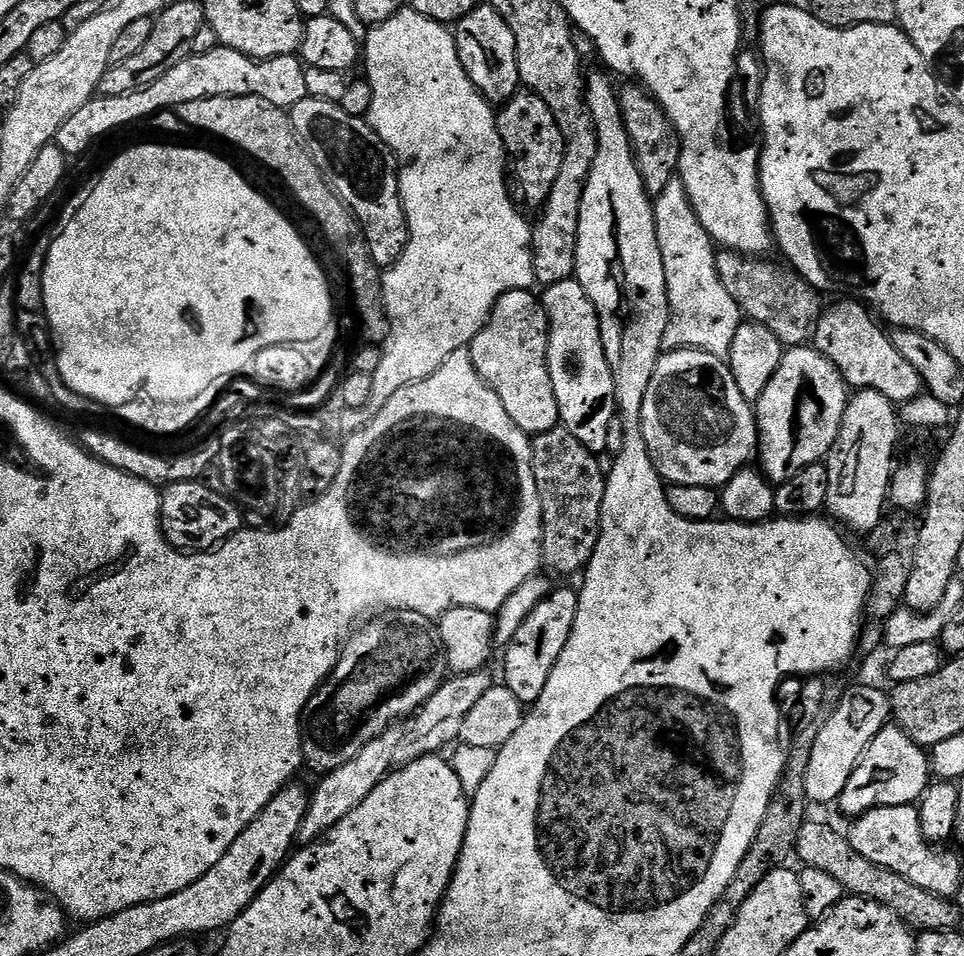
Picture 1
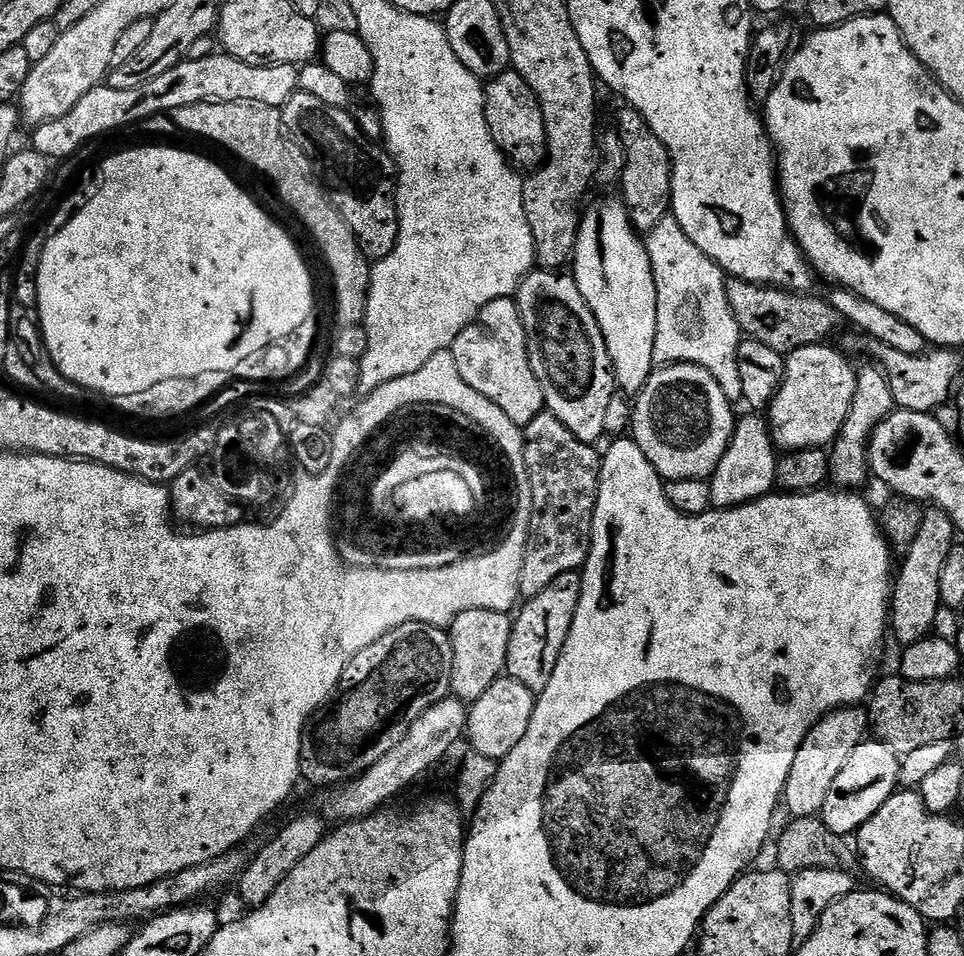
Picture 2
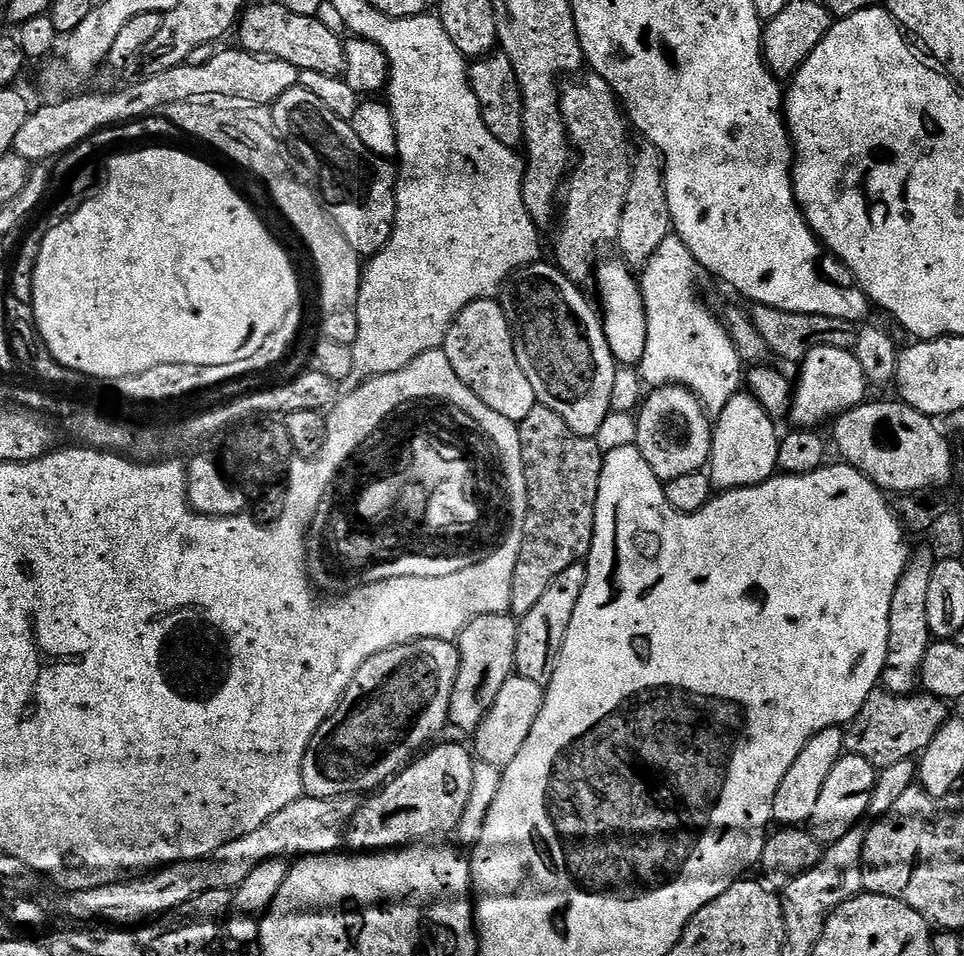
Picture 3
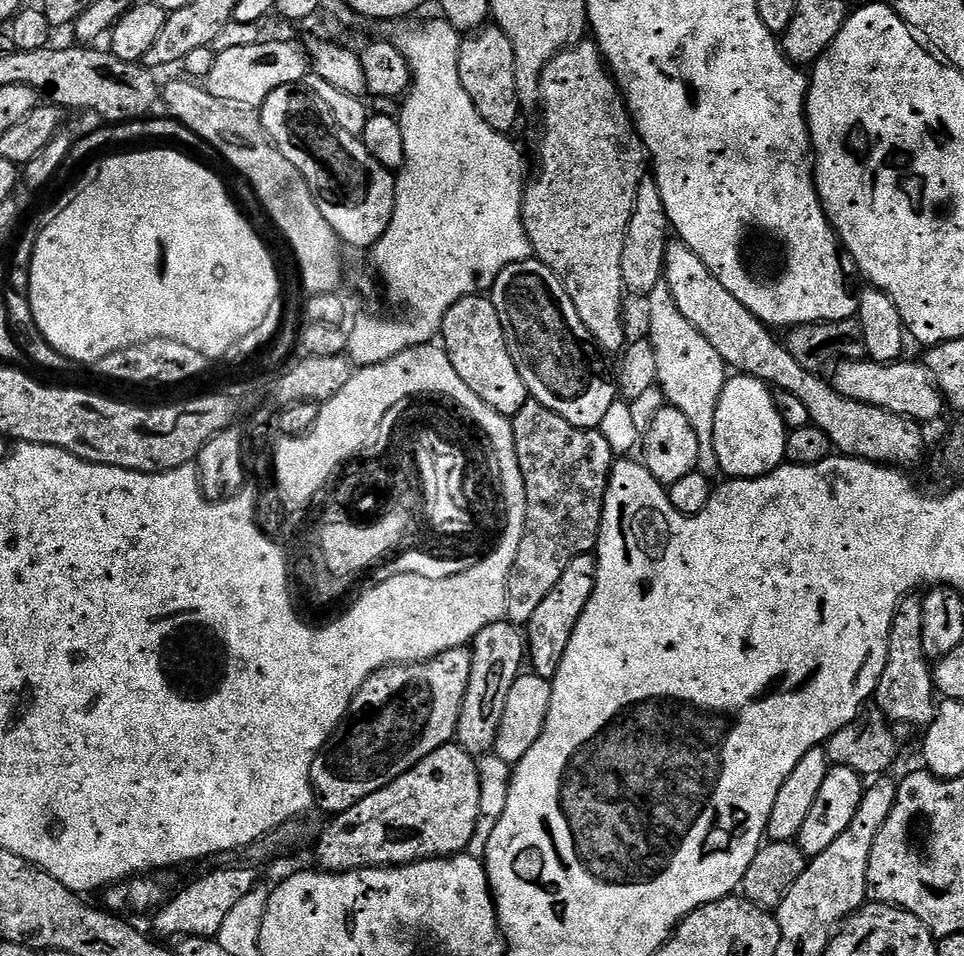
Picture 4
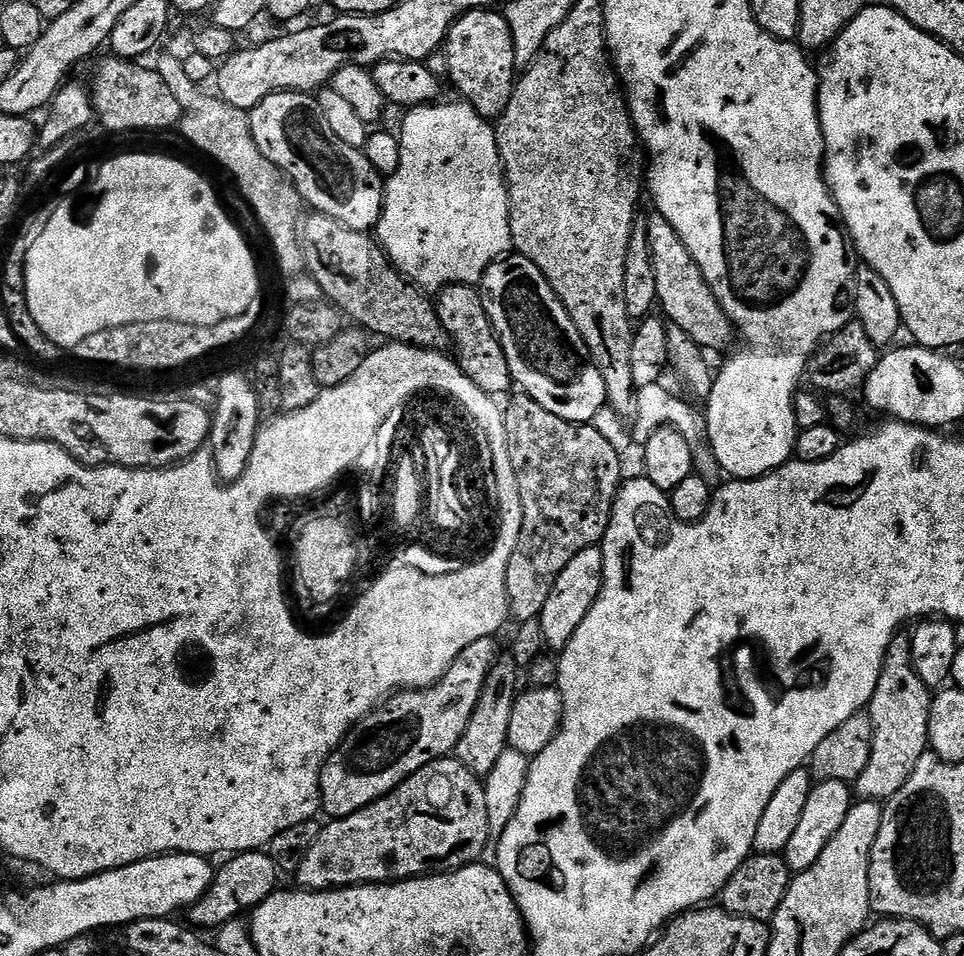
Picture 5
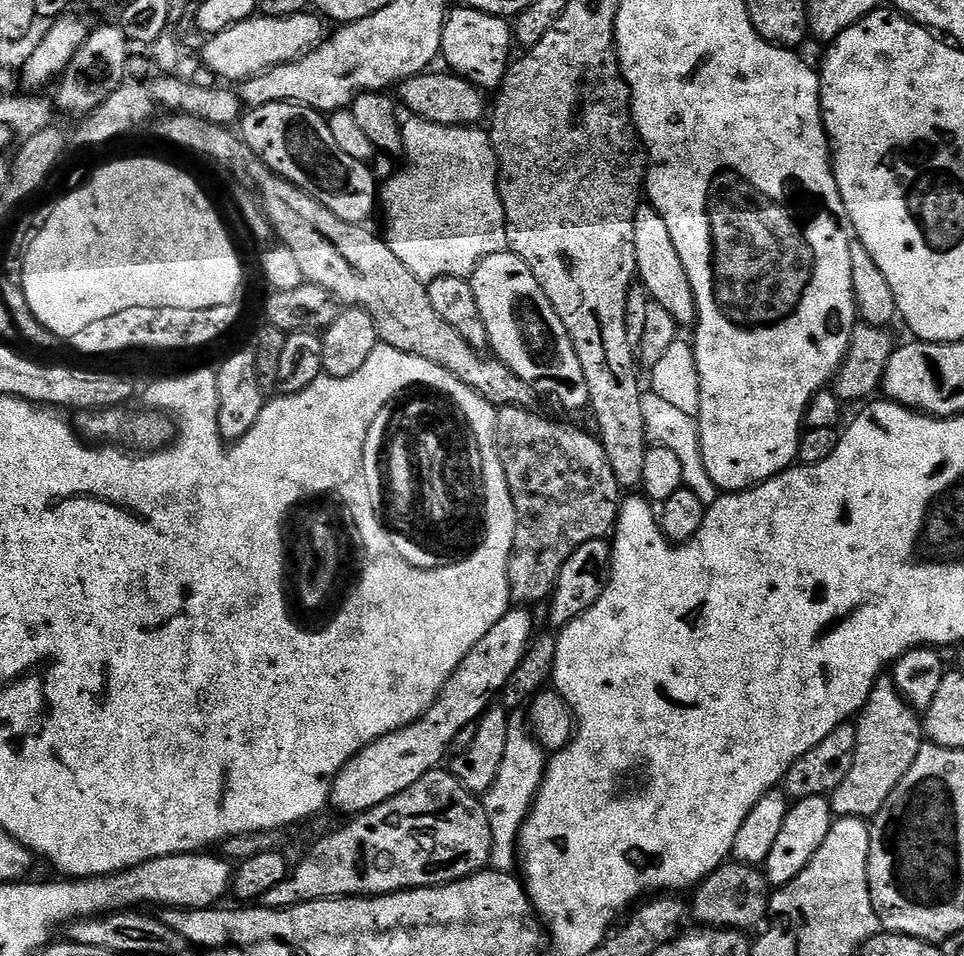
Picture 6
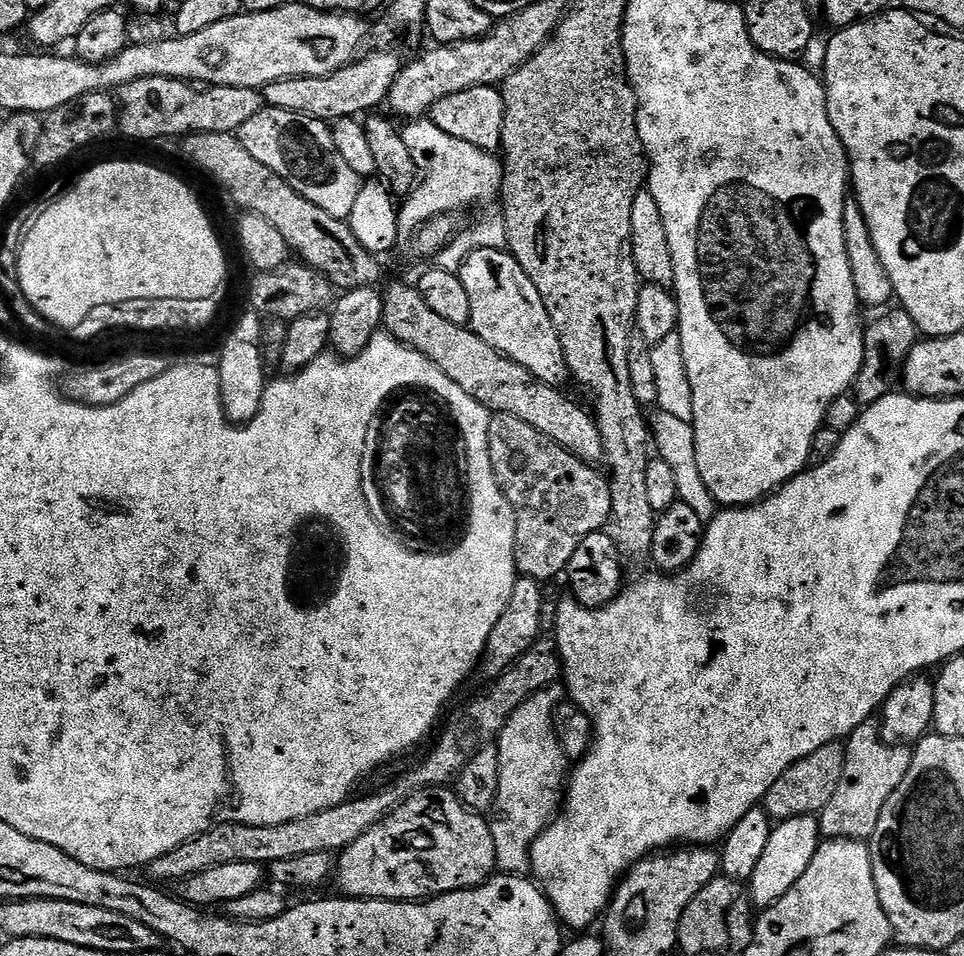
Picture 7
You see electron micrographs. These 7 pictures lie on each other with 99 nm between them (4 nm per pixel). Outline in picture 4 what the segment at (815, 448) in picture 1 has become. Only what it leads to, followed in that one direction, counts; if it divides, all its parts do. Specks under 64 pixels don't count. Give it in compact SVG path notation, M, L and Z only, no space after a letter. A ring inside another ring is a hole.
M867 358L863 360L845 360L835 365L830 376L832 387L851 400L866 402L882 410L904 416L907 420L925 422L936 420L946 412L946 401L936 387L935 380L923 363L911 364L908 358L901 358L894 364L878 364Z

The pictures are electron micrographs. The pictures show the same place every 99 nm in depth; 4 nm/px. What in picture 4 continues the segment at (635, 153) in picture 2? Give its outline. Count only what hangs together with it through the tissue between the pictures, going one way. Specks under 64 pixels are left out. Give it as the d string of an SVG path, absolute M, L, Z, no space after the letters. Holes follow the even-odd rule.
M646 176L635 194L635 210L627 227L626 242L622 248L622 278L625 291L647 297L663 281L665 250L670 238L668 215L661 191L653 177Z

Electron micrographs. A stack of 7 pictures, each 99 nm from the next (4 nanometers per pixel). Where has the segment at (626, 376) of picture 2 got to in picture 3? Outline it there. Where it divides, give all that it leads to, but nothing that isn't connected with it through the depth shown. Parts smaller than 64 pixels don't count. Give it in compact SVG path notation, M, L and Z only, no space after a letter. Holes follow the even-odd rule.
M620 258L603 264L604 261L595 269L594 285L600 291L599 307L604 321L604 340L610 346L617 365L639 365L640 359L646 354L646 310L639 279L634 275L633 269Z

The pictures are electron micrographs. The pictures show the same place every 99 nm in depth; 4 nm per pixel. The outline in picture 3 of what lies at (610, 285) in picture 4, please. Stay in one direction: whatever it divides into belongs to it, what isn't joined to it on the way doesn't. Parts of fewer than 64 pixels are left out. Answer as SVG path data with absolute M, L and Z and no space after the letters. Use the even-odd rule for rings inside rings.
M587 75L569 79L560 93L564 125L568 127L568 139L578 159L562 192L562 207L558 212L560 233L556 236L554 257L556 267L581 286L593 279L598 264L596 255L607 244L617 243L634 157L634 148L628 145L630 124L616 92L601 76Z

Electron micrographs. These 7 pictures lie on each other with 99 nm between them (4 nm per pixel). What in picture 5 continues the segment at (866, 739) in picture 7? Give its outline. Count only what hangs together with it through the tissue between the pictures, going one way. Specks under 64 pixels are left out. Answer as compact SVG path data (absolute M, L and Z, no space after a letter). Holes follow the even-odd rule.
M898 634L891 642L884 655L884 665L878 678L878 686L874 686L874 694L870 698L866 714L872 723L872 749L870 758L862 770L862 774L854 781L854 792L861 800L886 802L902 786L906 786L906 778L914 774L914 766L929 751L928 727L930 726L930 710L933 693L918 678L912 666L912 641L907 635Z

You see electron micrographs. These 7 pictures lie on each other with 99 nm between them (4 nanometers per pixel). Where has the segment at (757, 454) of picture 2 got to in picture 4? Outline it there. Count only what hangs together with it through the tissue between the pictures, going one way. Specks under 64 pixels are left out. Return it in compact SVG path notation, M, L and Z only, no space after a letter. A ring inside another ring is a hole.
M743 374L733 375L726 381L714 416L714 449L725 477L753 480L779 468L785 463L788 434L782 414L778 414L773 389L765 381Z

